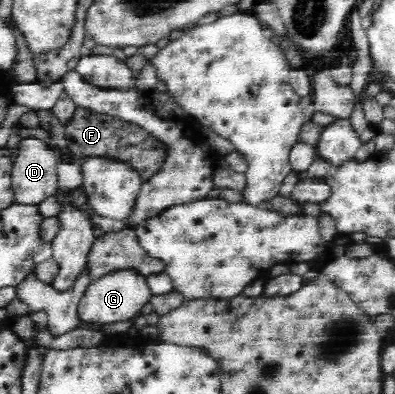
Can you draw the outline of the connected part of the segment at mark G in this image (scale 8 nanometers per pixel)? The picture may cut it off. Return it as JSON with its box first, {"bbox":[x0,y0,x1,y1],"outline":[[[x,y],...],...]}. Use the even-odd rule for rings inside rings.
{"bbox":[77,269,153,324],"outline":[[[134,269],[112,271],[92,281],[77,308],[79,320],[94,324],[112,324],[138,318],[144,304],[153,297],[145,276]]]}

